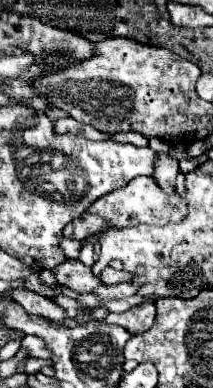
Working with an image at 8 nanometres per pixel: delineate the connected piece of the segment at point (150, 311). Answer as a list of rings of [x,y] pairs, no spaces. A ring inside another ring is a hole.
[[[148,302],[148,304],[142,304],[142,306],[130,308],[122,314],[108,314],[104,318],[104,322],[122,326],[130,334],[142,334],[154,324],[154,316],[156,316],[156,308],[154,308],[152,302]]]

